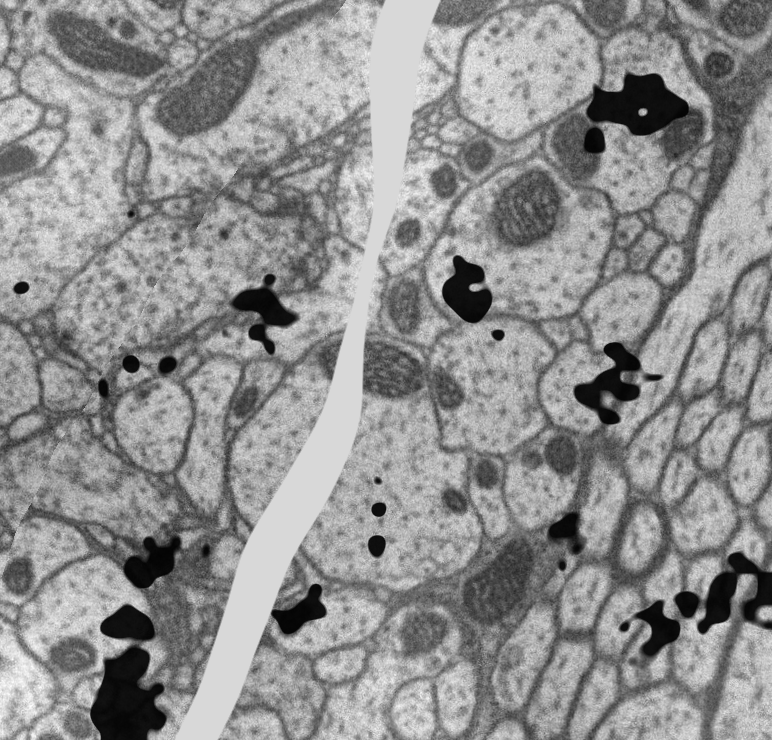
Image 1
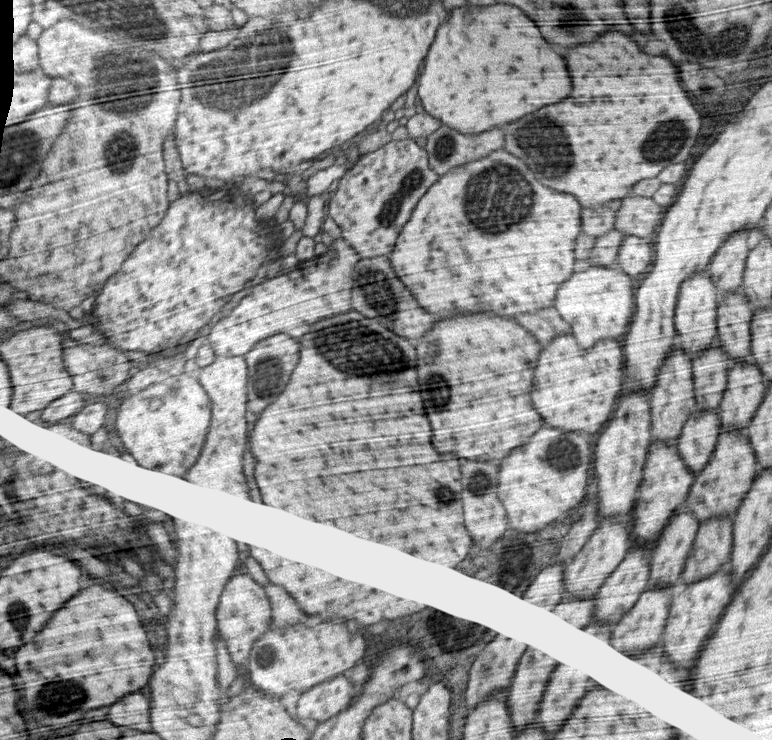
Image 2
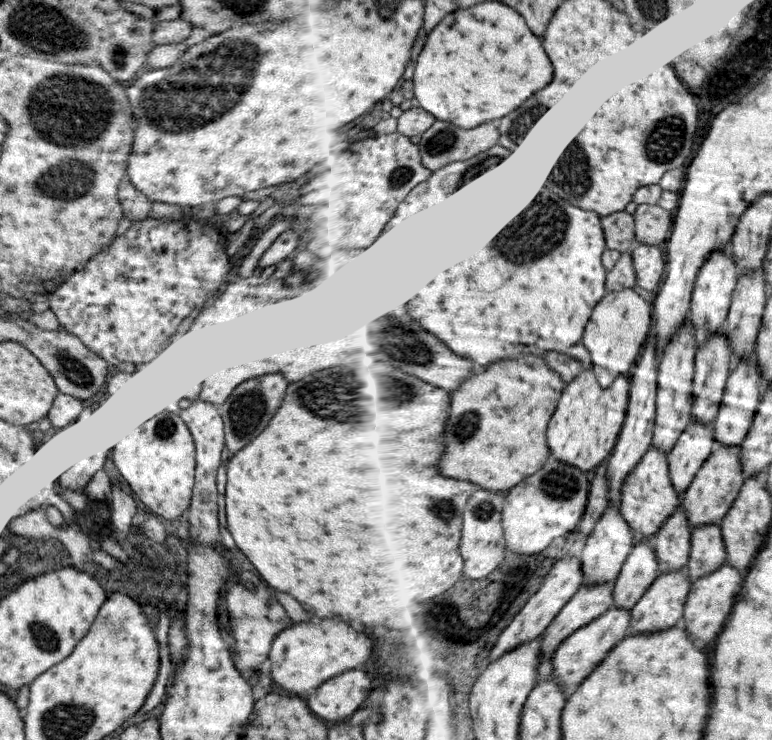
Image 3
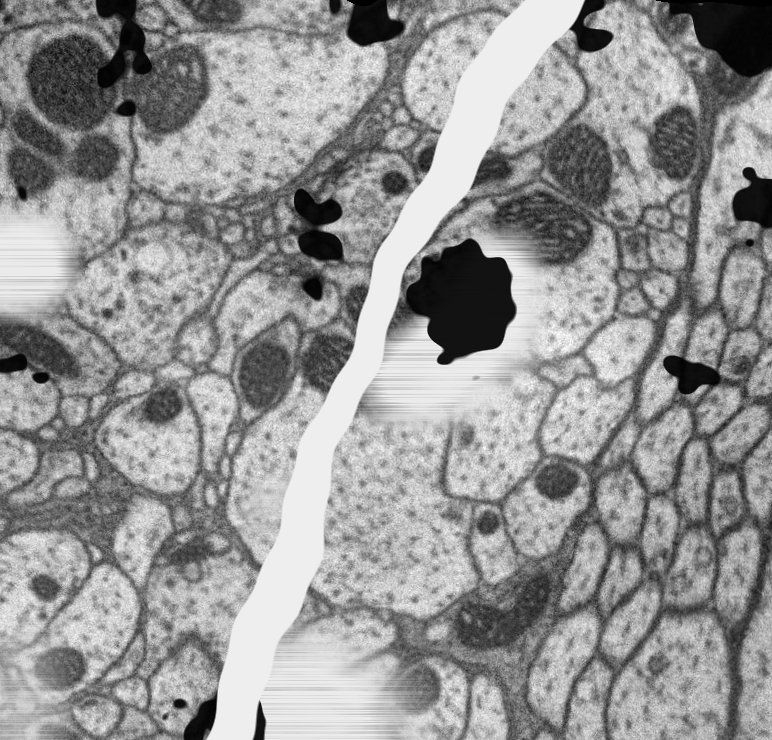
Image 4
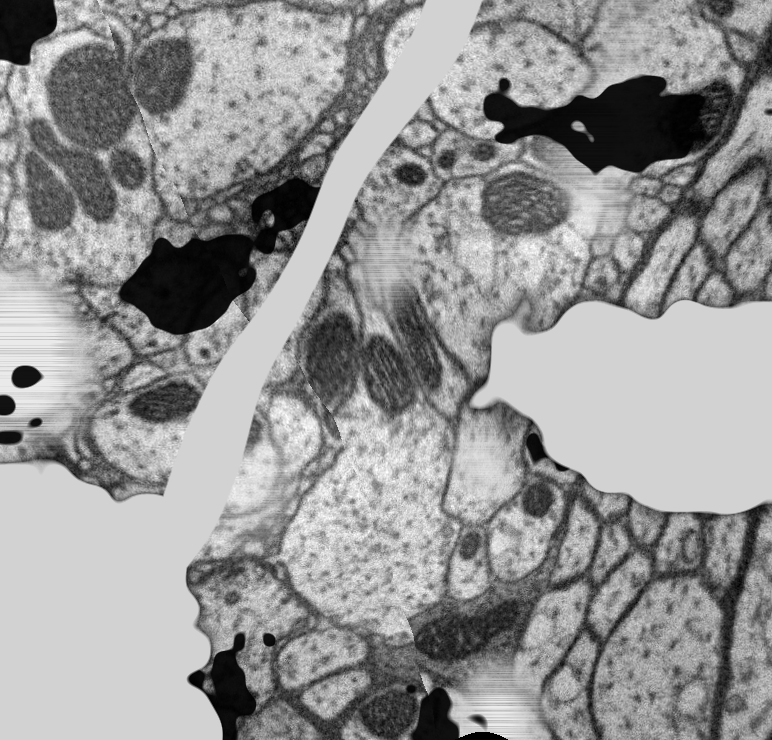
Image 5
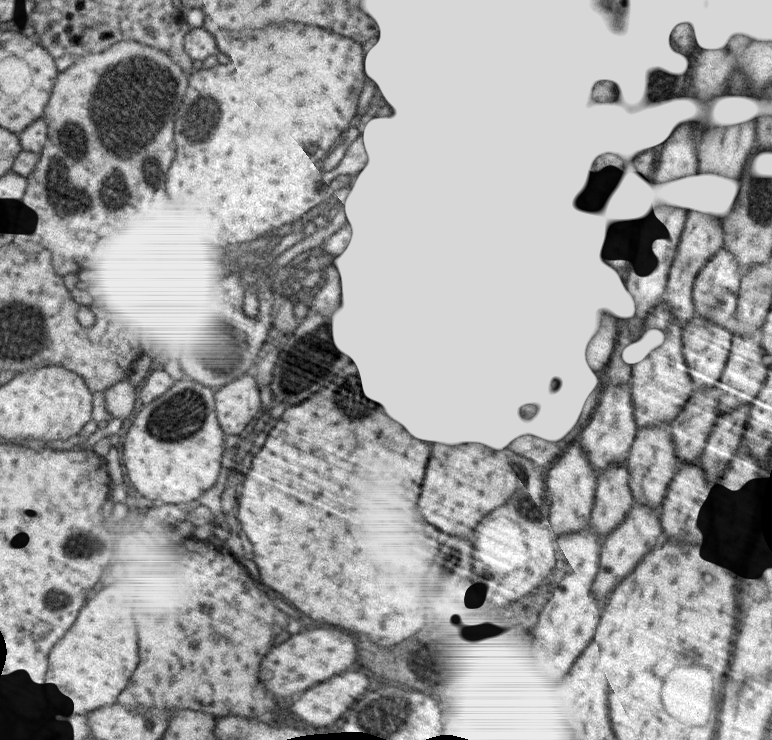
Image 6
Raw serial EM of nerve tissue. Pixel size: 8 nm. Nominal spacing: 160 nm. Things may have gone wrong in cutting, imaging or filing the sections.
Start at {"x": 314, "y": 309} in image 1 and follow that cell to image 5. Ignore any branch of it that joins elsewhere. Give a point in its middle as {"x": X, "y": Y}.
{"x": 266, "y": 277}

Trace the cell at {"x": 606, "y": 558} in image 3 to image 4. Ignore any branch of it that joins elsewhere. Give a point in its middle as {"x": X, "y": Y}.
{"x": 621, "y": 502}

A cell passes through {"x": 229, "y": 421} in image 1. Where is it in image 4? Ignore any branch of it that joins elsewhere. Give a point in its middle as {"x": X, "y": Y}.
{"x": 263, "y": 369}

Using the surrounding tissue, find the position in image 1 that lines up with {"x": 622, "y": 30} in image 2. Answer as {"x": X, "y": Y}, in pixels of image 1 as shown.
{"x": 643, "y": 8}

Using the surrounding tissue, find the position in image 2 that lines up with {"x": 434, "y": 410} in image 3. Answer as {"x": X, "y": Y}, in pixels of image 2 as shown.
{"x": 413, "y": 380}

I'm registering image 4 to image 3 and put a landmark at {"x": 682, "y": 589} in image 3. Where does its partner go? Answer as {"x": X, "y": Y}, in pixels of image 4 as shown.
{"x": 695, "y": 583}

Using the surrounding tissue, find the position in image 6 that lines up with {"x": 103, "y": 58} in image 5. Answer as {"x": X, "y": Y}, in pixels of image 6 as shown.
{"x": 140, "y": 74}

